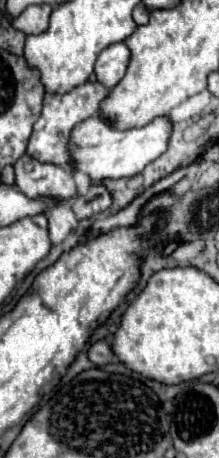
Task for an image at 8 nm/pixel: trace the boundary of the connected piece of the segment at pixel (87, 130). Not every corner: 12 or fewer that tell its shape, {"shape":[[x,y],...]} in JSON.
{"shape":[[102,114],[70,138],[94,182],[130,178],[168,150],[172,120],[120,130]]}

